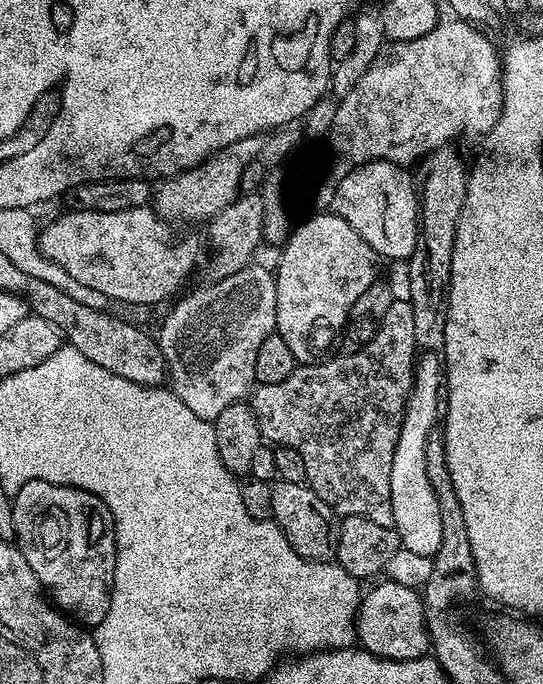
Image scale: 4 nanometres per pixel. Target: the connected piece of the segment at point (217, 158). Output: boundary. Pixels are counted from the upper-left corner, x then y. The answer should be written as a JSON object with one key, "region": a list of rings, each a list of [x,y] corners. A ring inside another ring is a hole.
{"region":[[[263,135],[244,138],[217,152],[215,156],[203,160],[197,168],[188,168],[179,176],[165,179],[154,192],[156,215],[164,222],[181,220],[184,224],[196,224],[199,220],[207,222],[222,210],[226,210],[226,206],[230,206],[230,202],[234,202],[237,196],[241,195],[240,183],[244,180],[244,171],[248,164],[255,165],[259,161],[264,142]]]}

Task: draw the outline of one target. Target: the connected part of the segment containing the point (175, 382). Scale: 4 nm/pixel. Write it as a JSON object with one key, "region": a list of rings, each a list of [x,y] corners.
{"region":[[[259,262],[238,270],[238,274],[230,274],[205,285],[205,288],[200,288],[189,296],[181,295],[171,305],[173,308],[169,310],[164,325],[158,331],[158,339],[168,367],[166,380],[170,390],[182,402],[186,402],[186,406],[190,406],[190,410],[194,410],[198,418],[215,422],[218,414],[226,410],[226,406],[241,403],[253,391],[256,384],[254,362],[258,359],[258,349],[267,336],[276,332],[278,294],[273,269],[263,268]]]}

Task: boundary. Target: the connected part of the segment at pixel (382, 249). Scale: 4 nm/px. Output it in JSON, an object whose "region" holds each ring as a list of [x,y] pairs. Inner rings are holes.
{"region":[[[370,160],[360,164],[336,184],[331,211],[341,216],[385,261],[408,260],[416,250],[420,235],[418,188],[405,169],[389,160]]]}

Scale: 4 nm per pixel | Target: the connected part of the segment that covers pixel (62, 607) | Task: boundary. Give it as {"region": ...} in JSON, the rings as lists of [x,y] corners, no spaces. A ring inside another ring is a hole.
{"region":[[[26,482],[26,486],[18,489],[12,497],[12,505],[16,535],[14,543],[26,562],[30,562],[30,570],[34,570],[51,603],[77,625],[100,624],[102,618],[106,618],[106,610],[110,610],[116,561],[116,531],[106,502],[81,488],[54,482]]]}

